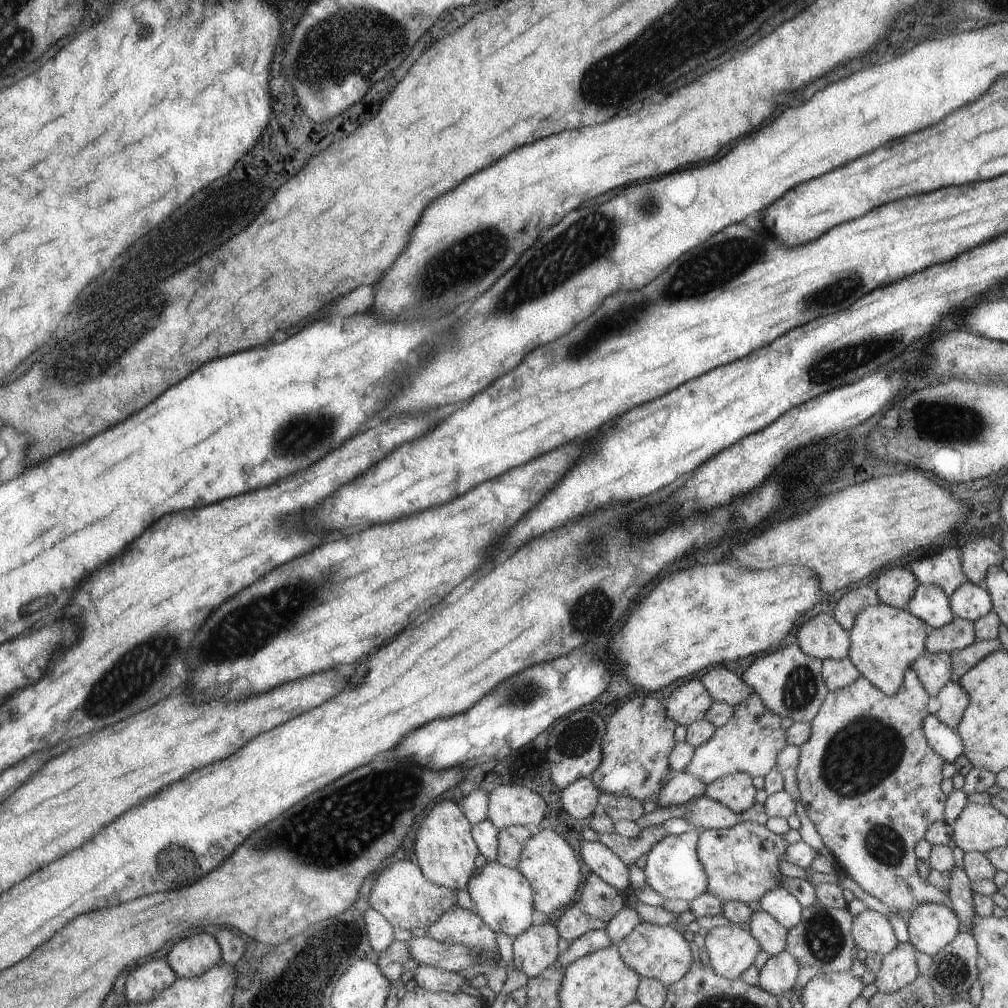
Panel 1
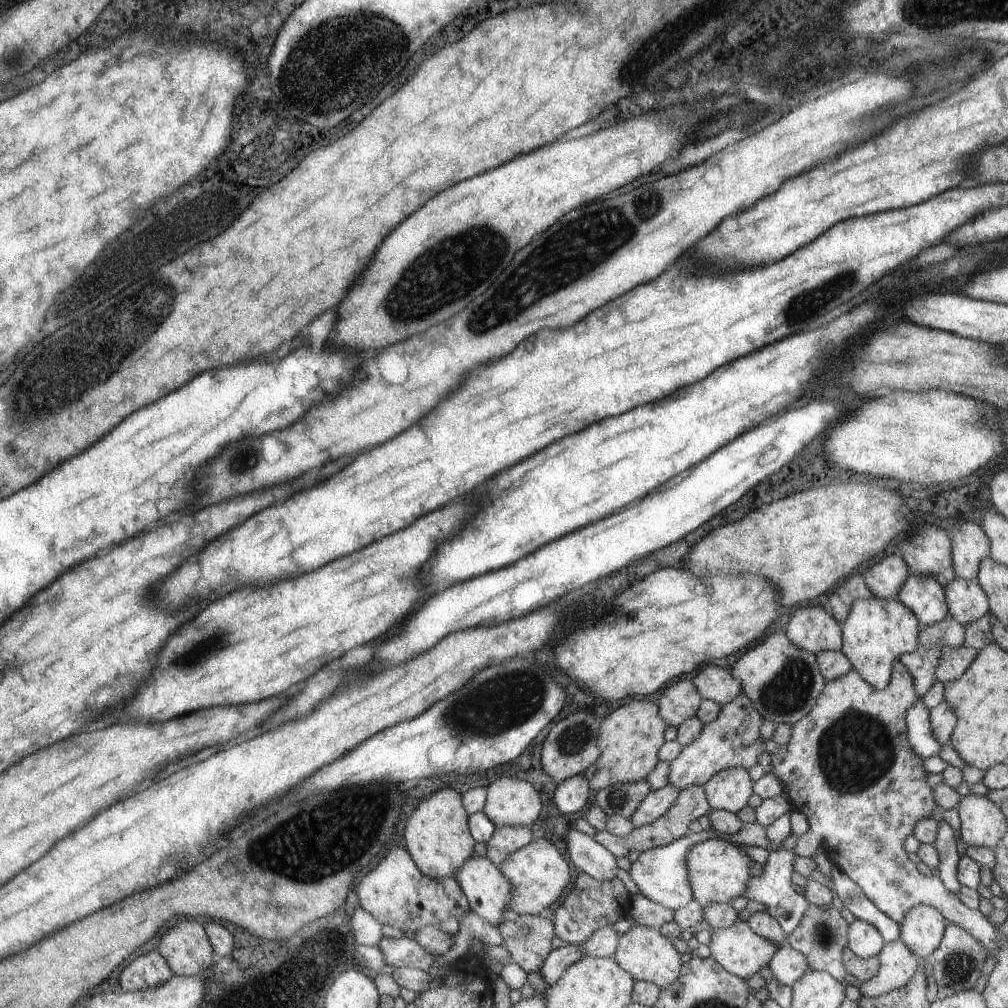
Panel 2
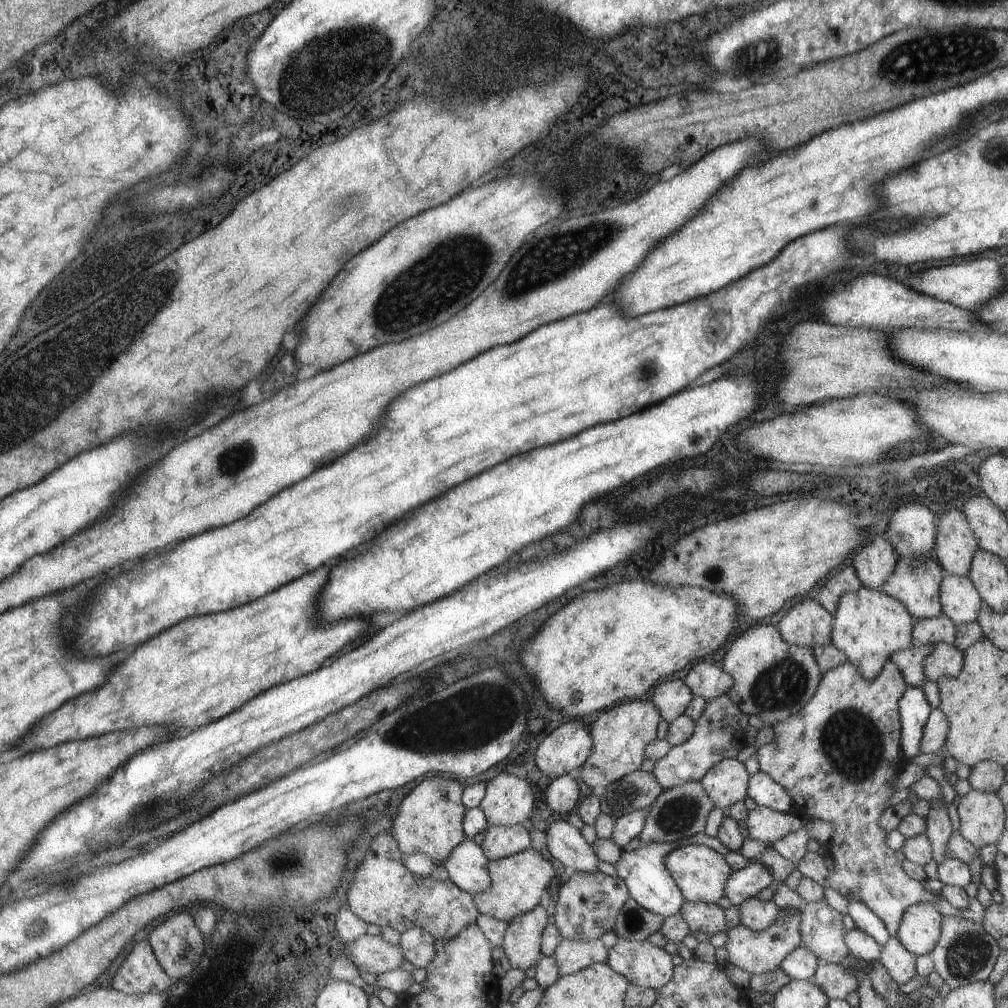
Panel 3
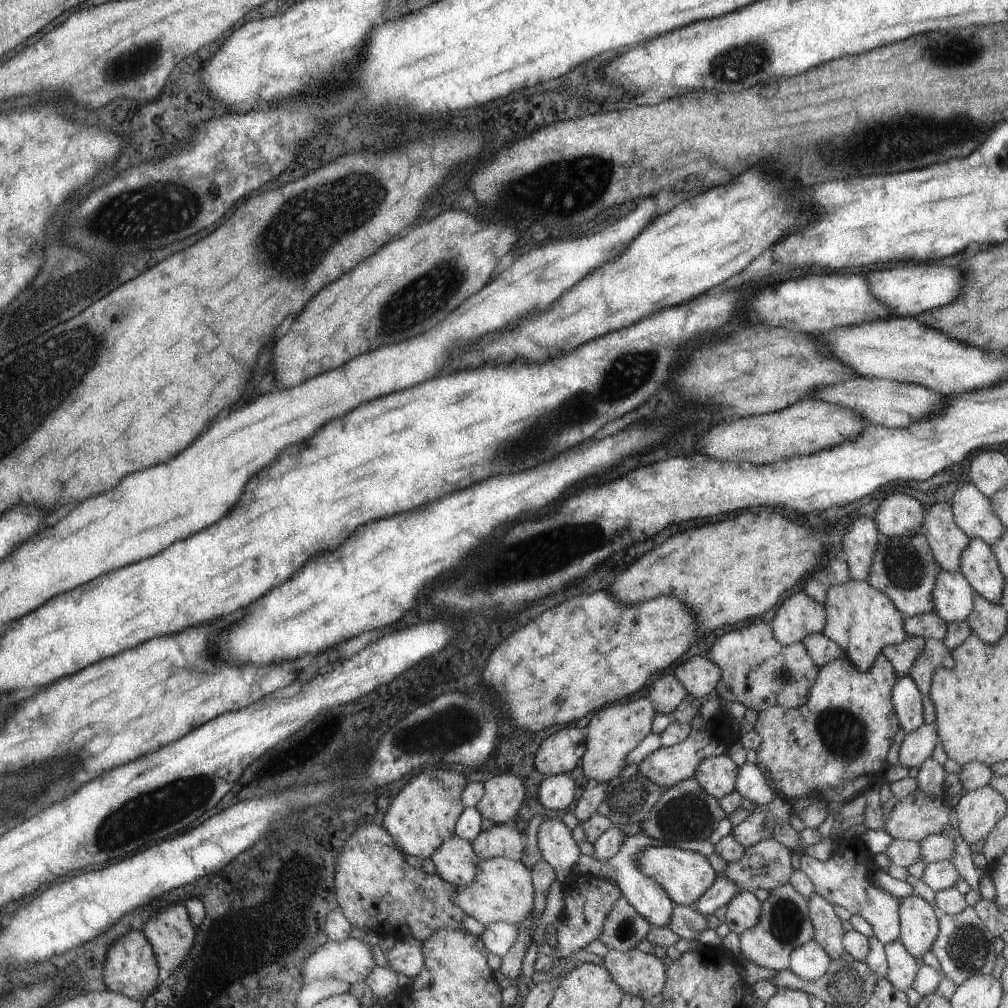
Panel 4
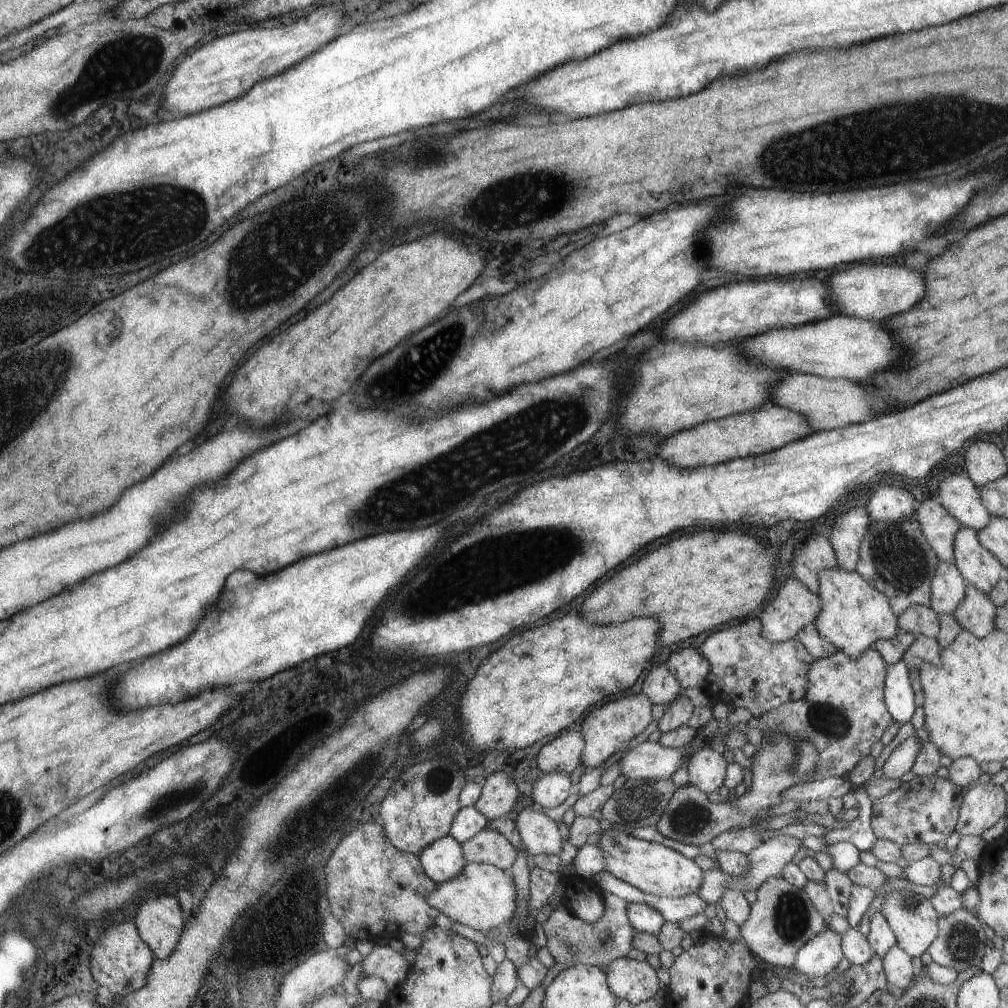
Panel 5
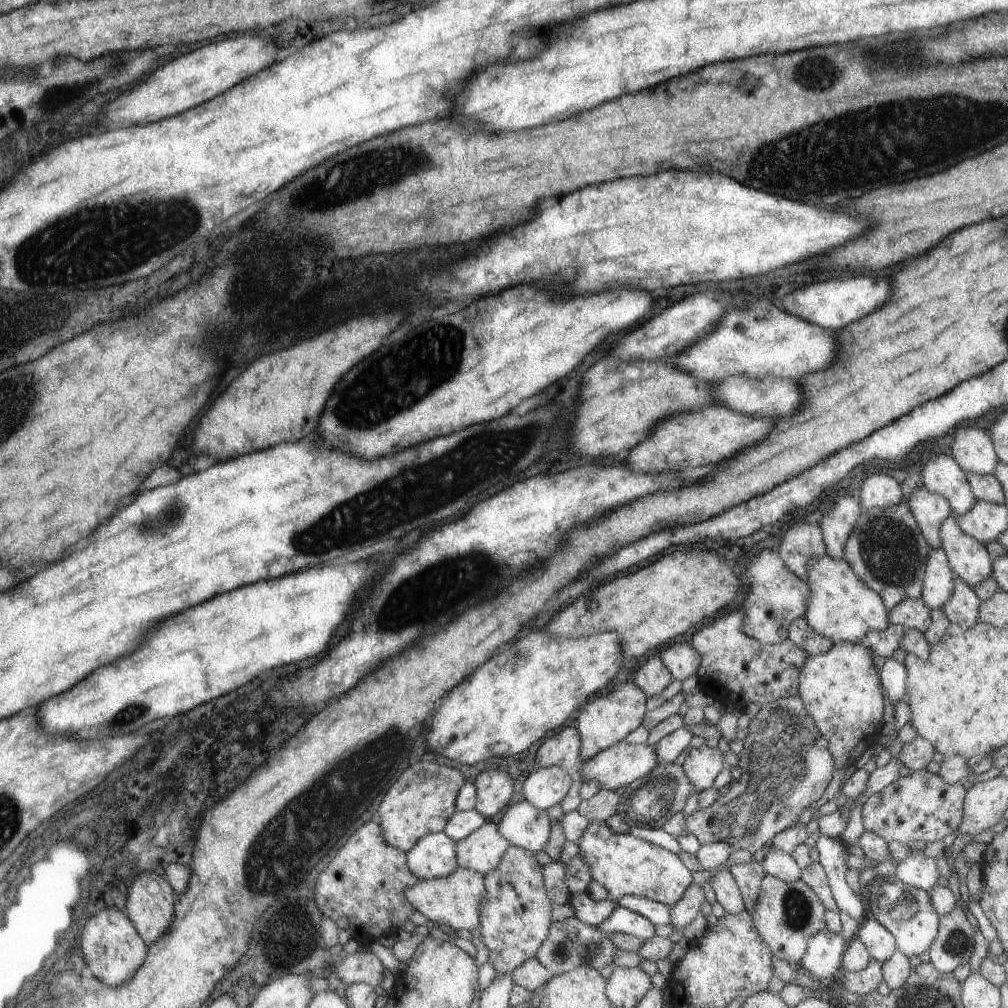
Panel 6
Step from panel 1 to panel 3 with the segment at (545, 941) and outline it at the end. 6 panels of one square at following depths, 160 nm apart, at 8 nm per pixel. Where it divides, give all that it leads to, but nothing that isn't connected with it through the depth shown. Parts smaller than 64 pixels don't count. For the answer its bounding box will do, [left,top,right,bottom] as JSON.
[502,905,547,971]

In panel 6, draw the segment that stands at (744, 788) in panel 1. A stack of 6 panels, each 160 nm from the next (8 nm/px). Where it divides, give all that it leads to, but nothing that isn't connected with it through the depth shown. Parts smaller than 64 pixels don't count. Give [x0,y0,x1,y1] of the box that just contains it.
[682,744,723,791]

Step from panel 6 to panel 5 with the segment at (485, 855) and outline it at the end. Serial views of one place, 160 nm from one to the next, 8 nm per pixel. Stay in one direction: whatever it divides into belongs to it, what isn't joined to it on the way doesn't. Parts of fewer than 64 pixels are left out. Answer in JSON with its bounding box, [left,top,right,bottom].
[462,827,516,872]

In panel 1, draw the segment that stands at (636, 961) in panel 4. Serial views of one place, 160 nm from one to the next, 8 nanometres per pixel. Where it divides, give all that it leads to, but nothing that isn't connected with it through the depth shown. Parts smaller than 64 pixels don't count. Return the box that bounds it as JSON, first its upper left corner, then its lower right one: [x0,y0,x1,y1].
[616,923,691,987]

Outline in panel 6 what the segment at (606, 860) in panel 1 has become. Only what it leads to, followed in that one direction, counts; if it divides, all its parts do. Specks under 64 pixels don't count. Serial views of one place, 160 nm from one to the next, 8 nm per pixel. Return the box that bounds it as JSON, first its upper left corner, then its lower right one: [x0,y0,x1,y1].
[497,799,549,853]

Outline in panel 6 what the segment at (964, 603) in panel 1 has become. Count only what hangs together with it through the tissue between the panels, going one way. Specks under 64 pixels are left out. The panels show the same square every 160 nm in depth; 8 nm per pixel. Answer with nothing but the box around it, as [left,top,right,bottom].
[920,547,954,608]

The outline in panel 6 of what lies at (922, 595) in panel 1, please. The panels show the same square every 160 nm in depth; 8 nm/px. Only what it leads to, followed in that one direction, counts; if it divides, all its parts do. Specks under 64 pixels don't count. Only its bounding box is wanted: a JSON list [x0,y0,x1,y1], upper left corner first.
[842,498,931,611]

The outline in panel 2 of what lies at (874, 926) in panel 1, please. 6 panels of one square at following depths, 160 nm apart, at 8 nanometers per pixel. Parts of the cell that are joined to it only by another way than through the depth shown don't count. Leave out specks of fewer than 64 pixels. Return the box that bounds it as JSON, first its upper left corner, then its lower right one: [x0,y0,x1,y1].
[847,919,885,958]

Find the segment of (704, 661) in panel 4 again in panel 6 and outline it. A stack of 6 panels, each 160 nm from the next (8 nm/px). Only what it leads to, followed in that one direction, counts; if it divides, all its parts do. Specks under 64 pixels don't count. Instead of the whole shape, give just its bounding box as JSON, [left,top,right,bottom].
[659,641,701,680]

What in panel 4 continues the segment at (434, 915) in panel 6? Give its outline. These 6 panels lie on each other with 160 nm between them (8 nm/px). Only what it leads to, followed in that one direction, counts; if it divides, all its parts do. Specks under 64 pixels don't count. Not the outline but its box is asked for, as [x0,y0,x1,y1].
[451,857,533,927]

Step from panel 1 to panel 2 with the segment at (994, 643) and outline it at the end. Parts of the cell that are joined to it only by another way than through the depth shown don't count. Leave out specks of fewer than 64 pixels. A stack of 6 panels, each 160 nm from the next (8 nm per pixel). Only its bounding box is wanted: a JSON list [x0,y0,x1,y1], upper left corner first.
[934,646,979,683]

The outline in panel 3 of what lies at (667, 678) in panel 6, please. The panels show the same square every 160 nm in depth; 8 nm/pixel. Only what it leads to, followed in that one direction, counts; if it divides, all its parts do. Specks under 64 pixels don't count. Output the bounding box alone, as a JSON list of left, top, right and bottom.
[651,680,694,722]

